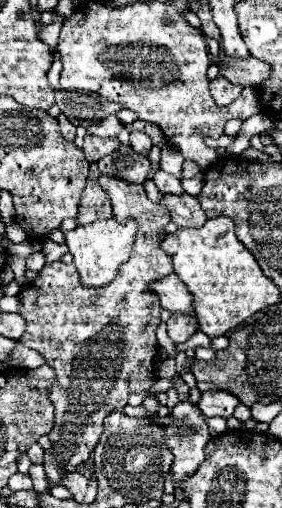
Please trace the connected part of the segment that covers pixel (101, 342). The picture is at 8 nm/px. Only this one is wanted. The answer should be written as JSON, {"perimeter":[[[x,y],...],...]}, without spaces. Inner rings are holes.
{"perimeter":[[[100,174],[98,182],[100,186],[104,186],[104,192],[112,200],[114,218],[118,222],[132,218],[138,224],[136,240],[128,262],[124,262],[118,268],[118,274],[110,284],[102,288],[84,288],[80,286],[80,276],[76,274],[76,268],[72,264],[64,264],[58,260],[58,262],[46,264],[38,272],[38,278],[26,284],[18,294],[18,300],[22,304],[18,314],[22,314],[26,320],[26,332],[22,334],[20,342],[40,352],[46,364],[52,366],[56,372],[56,382],[48,388],[48,400],[54,404],[54,428],[48,434],[52,448],[44,450],[44,462],[42,462],[50,488],[56,484],[62,484],[64,474],[78,472],[80,466],[90,458],[94,446],[100,440],[104,418],[112,410],[124,408],[130,394],[148,392],[150,386],[154,384],[152,370],[158,360],[156,328],[160,324],[162,306],[160,302],[156,302],[156,294],[152,294],[148,286],[154,280],[164,278],[168,276],[168,272],[172,272],[172,262],[168,254],[160,250],[160,242],[166,236],[164,228],[170,222],[170,212],[162,204],[154,204],[152,200],[148,200],[142,184],[126,182],[124,178],[106,176],[106,174]]]}

